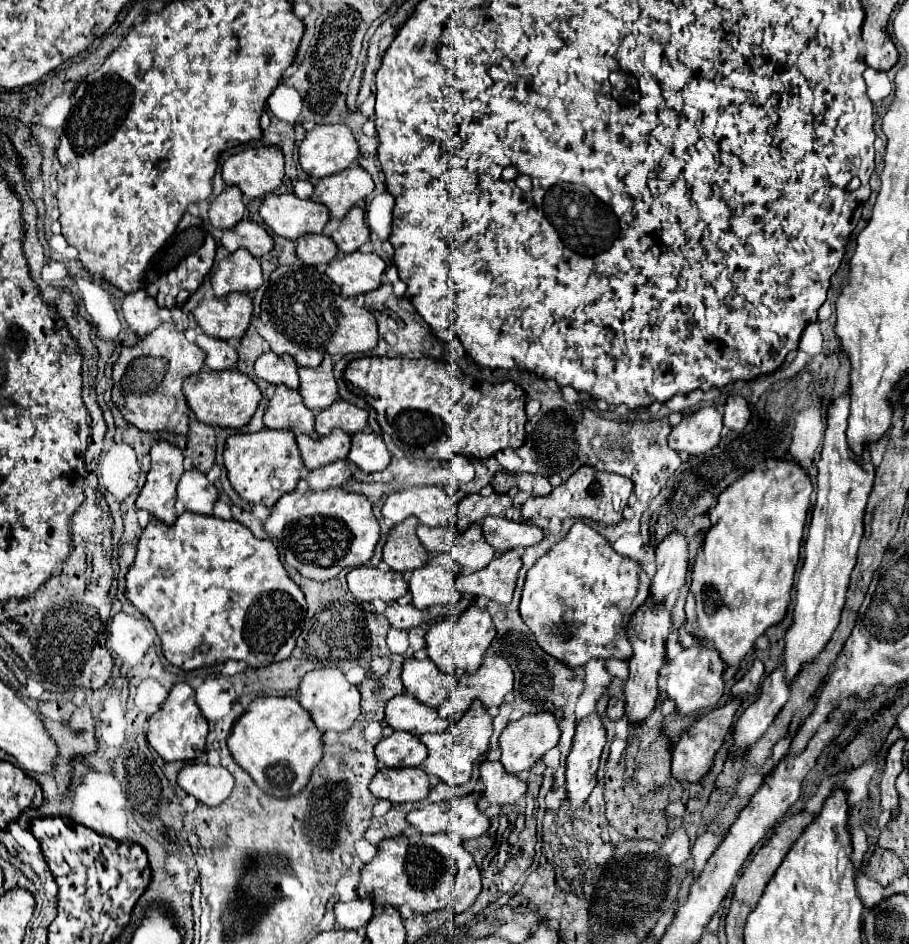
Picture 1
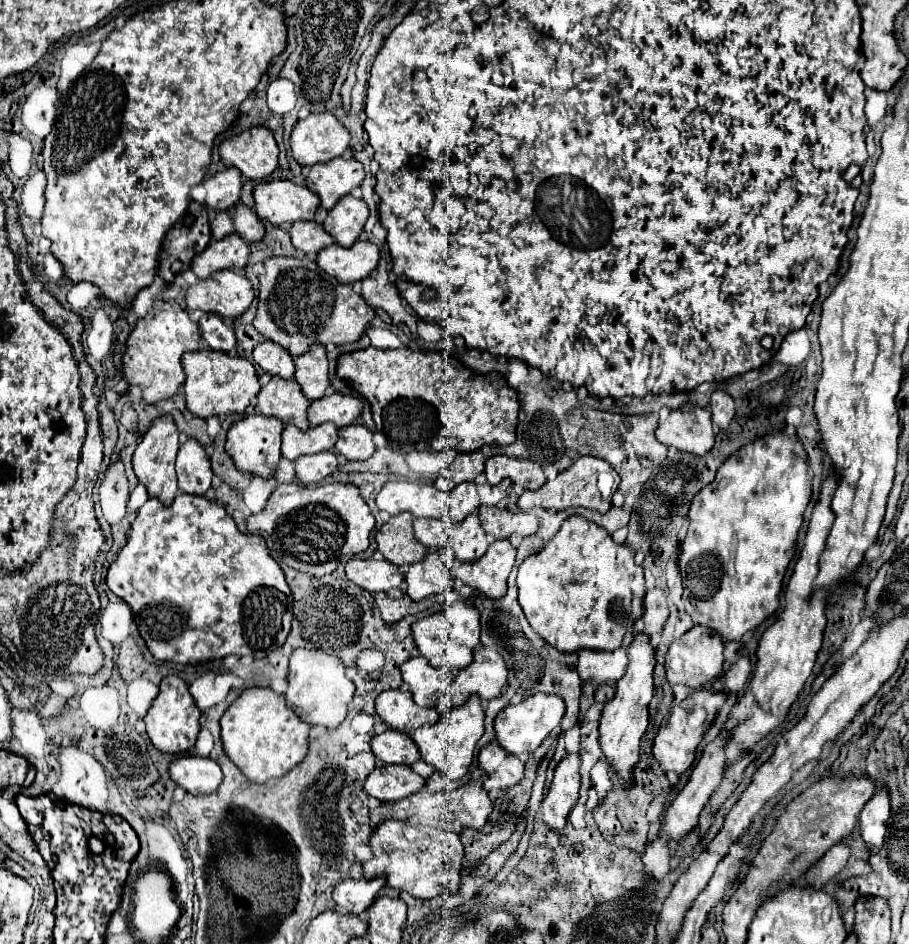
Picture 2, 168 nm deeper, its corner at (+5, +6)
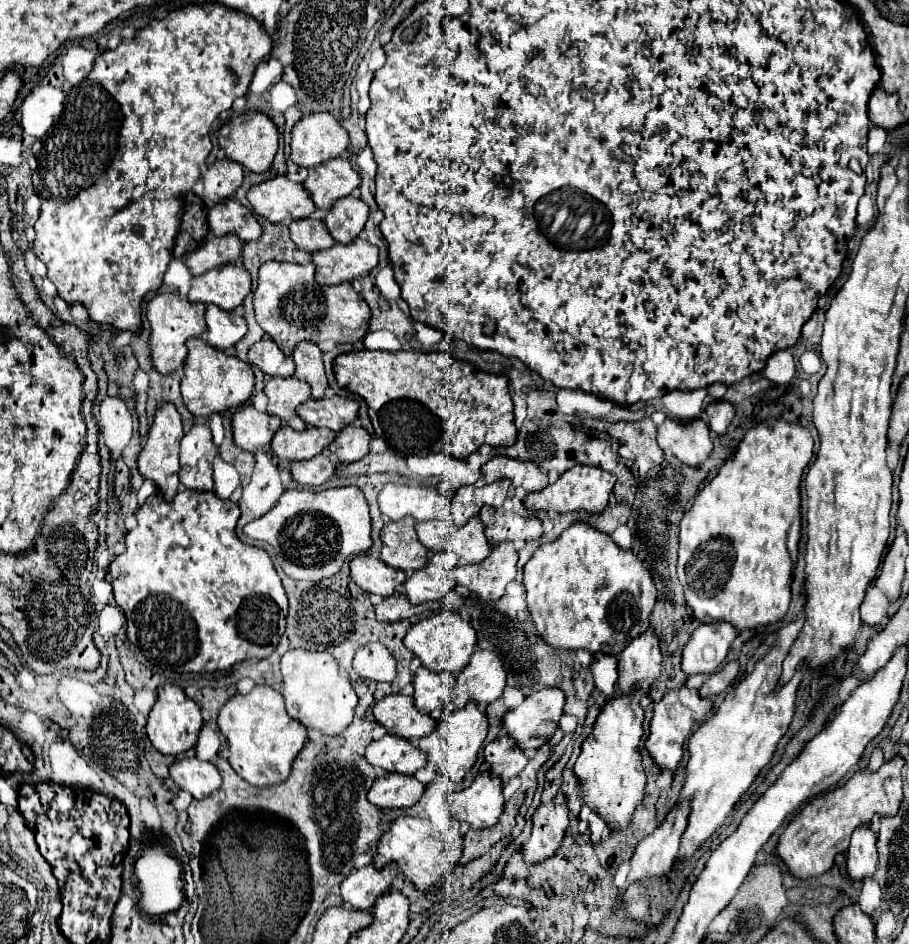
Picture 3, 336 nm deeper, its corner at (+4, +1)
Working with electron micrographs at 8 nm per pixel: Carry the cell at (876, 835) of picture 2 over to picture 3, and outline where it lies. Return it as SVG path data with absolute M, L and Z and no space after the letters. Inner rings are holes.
M861 826L851 836L847 850L847 874L851 880L861 882L873 876L877 870L877 840L871 826Z

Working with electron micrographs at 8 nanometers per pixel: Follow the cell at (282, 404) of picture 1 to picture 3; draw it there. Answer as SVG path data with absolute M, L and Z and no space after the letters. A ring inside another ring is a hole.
M287 376L287 378L271 378L265 384L265 394L269 398L267 404L267 412L279 416L285 424L289 424L295 430L305 430L305 422L297 416L295 408L303 402L307 402L311 398L311 388L307 386L307 382L297 380L295 376Z

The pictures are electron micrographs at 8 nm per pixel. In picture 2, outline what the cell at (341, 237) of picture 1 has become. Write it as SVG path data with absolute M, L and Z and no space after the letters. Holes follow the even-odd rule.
M346 195L338 201L336 207L328 211L324 229L336 239L338 245L350 247L360 237L366 219L368 219L368 205L362 199Z

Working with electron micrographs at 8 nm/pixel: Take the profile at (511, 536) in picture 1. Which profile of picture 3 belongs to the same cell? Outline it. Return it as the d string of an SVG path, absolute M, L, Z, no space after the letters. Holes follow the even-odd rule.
M483 506L479 516L491 544L499 544L503 540L539 540L543 534L539 518L523 518L515 512L507 512L503 508L495 510L491 506Z

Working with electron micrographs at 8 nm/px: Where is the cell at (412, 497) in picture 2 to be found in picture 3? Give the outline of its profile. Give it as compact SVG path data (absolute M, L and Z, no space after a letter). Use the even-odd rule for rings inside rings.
M385 484L377 502L391 520L401 520L403 516L413 516L417 522L451 518L451 501L431 486Z

